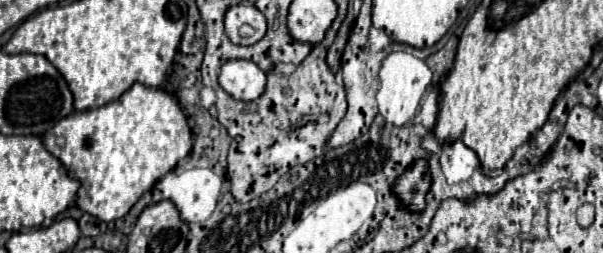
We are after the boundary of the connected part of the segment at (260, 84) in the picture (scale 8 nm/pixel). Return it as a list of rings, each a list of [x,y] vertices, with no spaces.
[[[227,60],[219,70],[221,88],[235,100],[255,100],[265,90],[265,74],[251,60]]]

